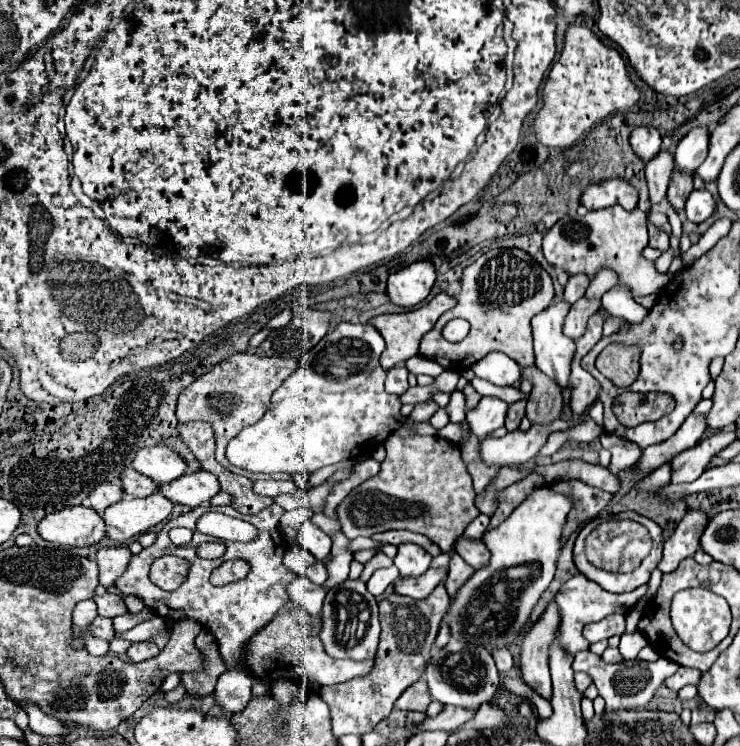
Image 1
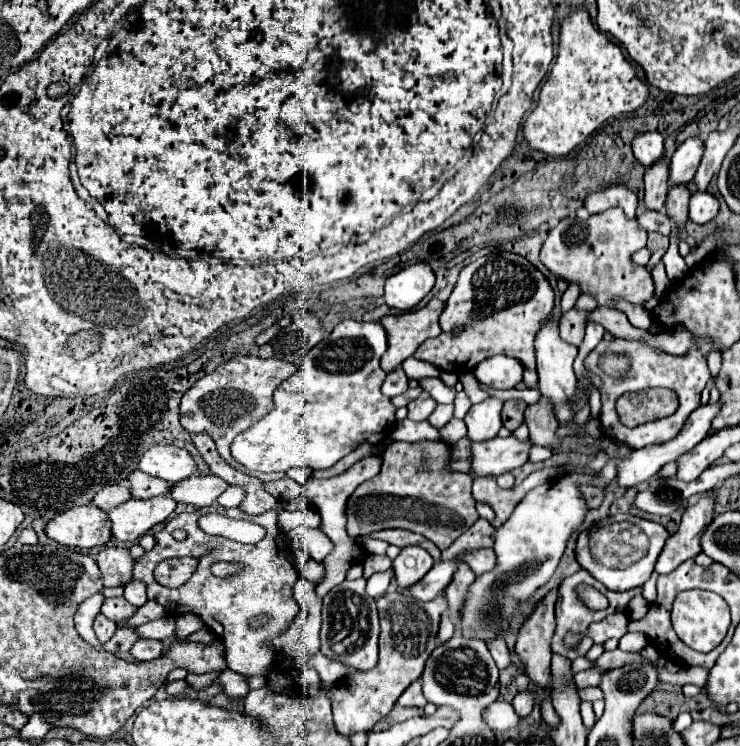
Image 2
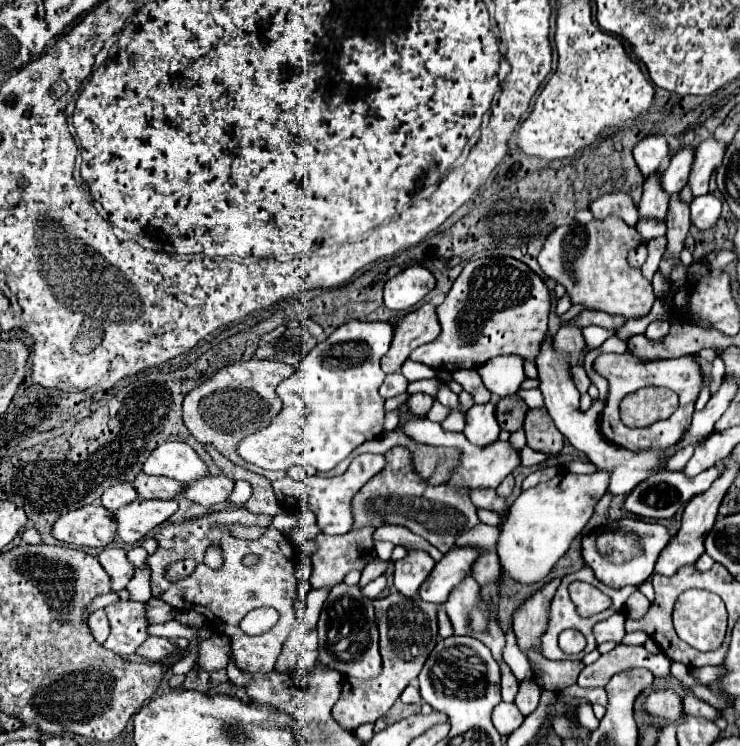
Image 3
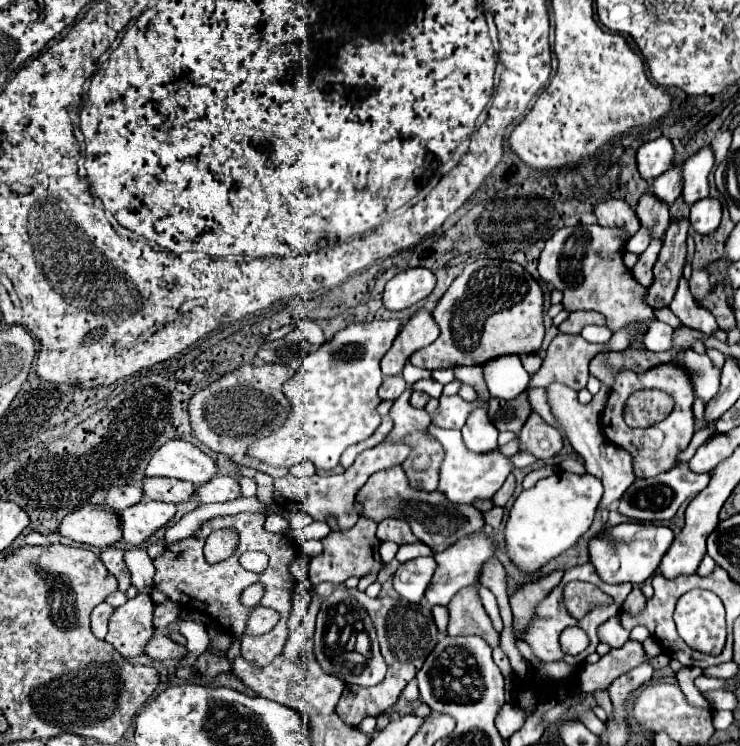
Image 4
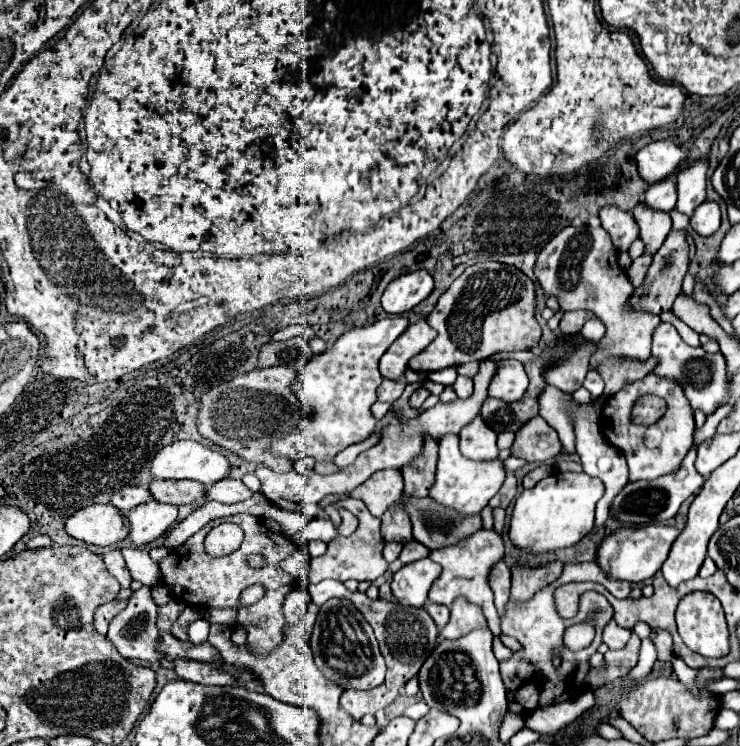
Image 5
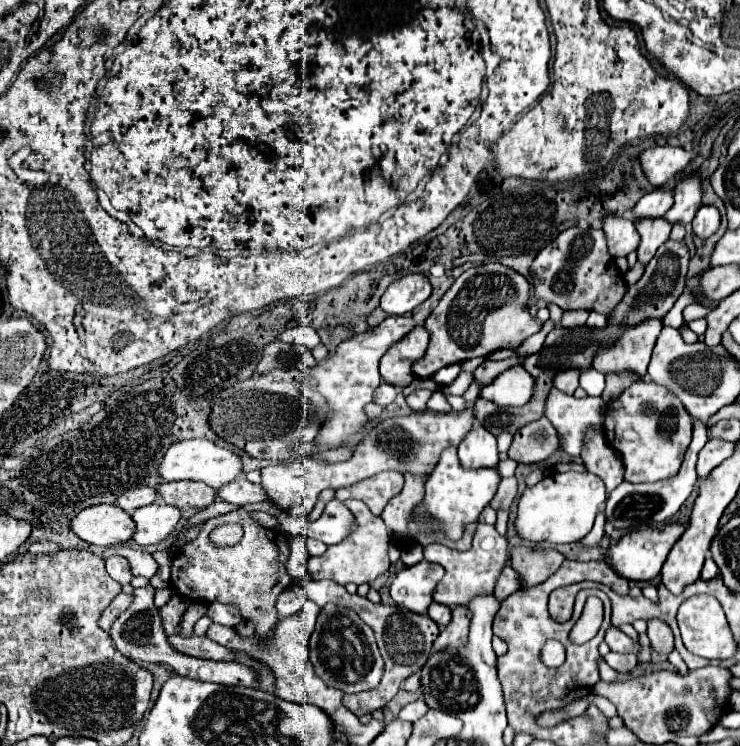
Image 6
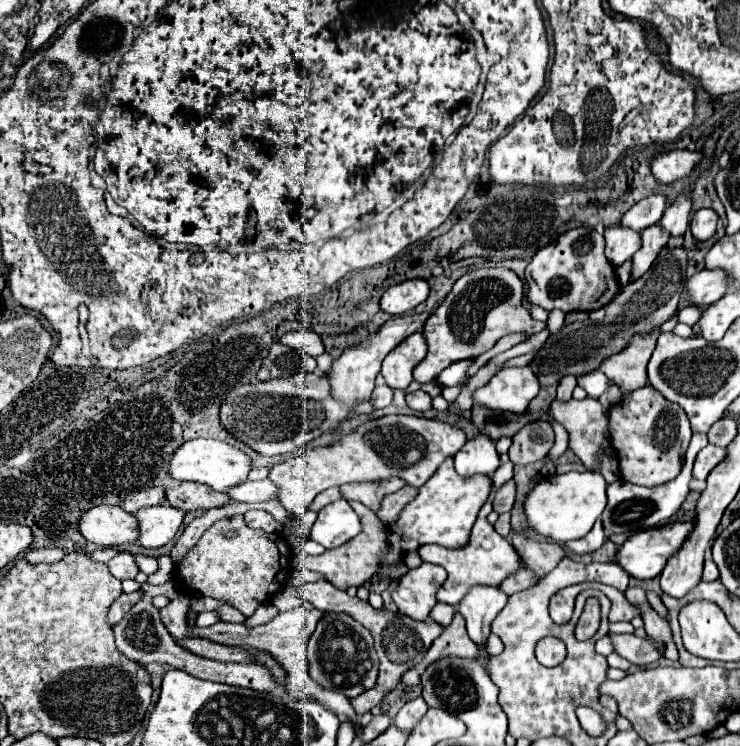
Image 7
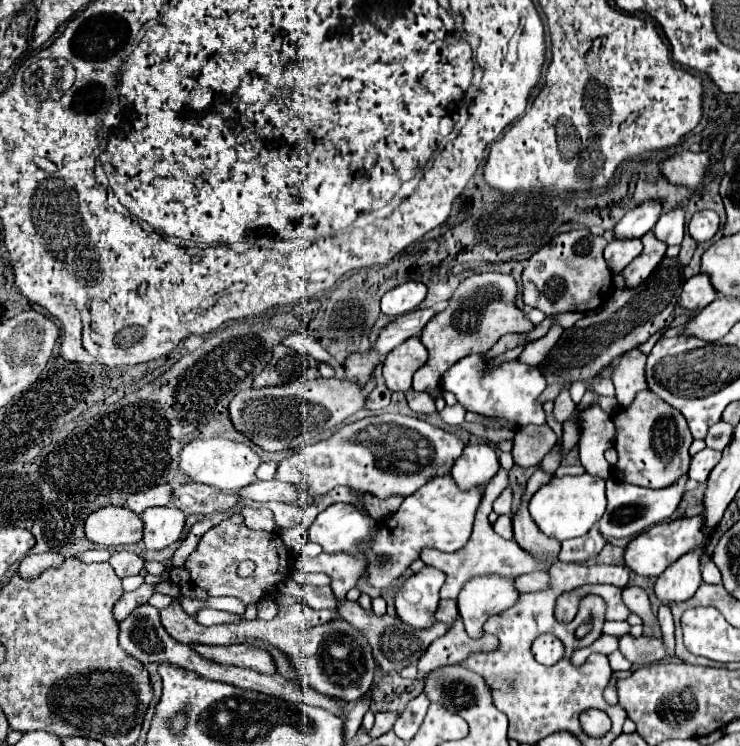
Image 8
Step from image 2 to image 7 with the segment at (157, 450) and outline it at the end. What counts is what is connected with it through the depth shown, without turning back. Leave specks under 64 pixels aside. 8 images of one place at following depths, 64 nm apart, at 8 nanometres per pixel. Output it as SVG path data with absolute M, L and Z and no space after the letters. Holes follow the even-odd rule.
M196 438L196 440L188 440L182 446L178 446L172 452L170 458L170 466L168 466L168 476L174 480L192 480L192 482L202 482L218 492L226 492L228 488L232 488L232 484L240 484L240 480L246 480L250 472L250 458L220 440L208 440L208 438Z

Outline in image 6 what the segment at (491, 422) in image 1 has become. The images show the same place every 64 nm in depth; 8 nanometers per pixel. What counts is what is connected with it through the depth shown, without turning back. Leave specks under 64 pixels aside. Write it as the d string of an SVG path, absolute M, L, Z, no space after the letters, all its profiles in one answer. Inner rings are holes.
M476 424L466 432L464 440L458 446L460 462L468 468L494 468L498 466L496 436L484 426Z

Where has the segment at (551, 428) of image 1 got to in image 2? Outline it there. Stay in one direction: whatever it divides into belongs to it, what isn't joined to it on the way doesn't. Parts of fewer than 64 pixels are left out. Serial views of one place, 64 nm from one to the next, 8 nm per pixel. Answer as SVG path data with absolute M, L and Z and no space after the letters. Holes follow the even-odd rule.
M508 436L508 438L492 438L486 442L476 442L472 444L472 474L474 476L500 476L504 472L512 472L514 468L520 468L522 464L528 462L528 452L534 444L530 442L530 438L526 442L516 440L516 436Z

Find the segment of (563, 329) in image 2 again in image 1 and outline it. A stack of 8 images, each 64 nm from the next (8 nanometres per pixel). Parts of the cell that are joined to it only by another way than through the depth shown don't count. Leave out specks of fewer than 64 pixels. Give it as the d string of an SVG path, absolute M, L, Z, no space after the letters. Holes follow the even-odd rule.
M580 298L578 302L572 304L568 316L566 316L566 324L564 324L564 334L570 336L573 340L584 334L587 321L601 308L601 300L588 298Z

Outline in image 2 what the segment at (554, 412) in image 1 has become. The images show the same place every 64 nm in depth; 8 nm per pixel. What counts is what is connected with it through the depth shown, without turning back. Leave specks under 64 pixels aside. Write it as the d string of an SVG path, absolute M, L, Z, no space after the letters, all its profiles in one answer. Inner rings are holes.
M540 396L538 402L526 408L526 424L530 428L530 440L536 446L552 446L554 450L558 450L558 420L554 416L554 404L548 396Z

